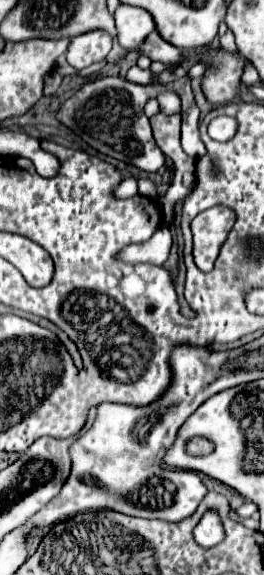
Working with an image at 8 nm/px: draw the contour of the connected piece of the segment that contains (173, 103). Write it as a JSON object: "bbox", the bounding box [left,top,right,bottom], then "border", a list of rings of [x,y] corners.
{"bbox":[158,94,182,116],"border":[[[160,94],[160,96],[158,96],[158,102],[160,102],[162,114],[166,114],[166,116],[170,116],[170,114],[180,114],[180,110],[182,110],[176,94]]]}

